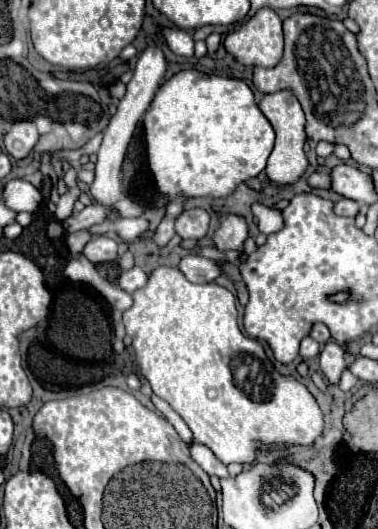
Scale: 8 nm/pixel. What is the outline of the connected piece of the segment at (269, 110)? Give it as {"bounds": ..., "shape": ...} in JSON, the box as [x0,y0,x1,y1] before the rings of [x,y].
{"bounds":[259,90,307,184],"shape":[[[279,90],[279,92],[273,92],[273,94],[265,94],[263,100],[259,102],[259,108],[267,116],[267,120],[271,122],[271,126],[277,134],[275,148],[269,156],[265,172],[267,172],[267,176],[273,184],[293,184],[295,180],[299,180],[305,174],[305,168],[307,168],[307,158],[305,158],[305,152],[303,152],[303,146],[305,146],[305,140],[307,140],[303,108],[301,108],[299,100],[295,98],[295,94],[291,90]]]}

